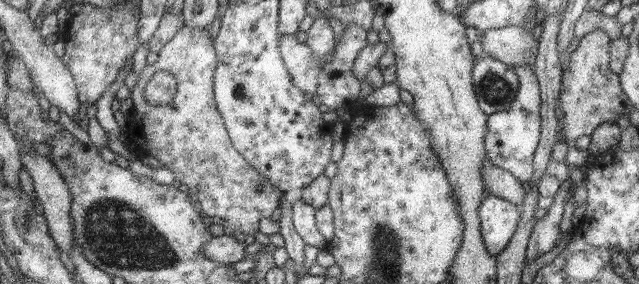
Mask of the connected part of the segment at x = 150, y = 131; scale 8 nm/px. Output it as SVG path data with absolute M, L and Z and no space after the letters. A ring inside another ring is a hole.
M185 26L179 30L137 74L139 80L129 95L133 101L131 110L133 120L135 120L133 124L137 124L135 128L139 132L143 132L139 136L143 157L154 164L169 169L175 175L175 181L181 183L181 188L197 198L204 218L217 216L223 219L225 221L224 234L227 236L233 236L235 232L256 236L260 232L259 222L261 219L270 218L271 214L277 210L281 189L277 189L271 185L271 182L267 182L267 178L255 170L254 166L234 148L234 144L230 140L229 130L226 128L222 113L219 112L217 101L214 99L214 79L219 63L216 51L217 47L209 35L209 27ZM158 70L169 71L177 79L178 84L173 100L163 106L153 106L144 97L144 88ZM259 185L263 187L263 190L257 190Z

